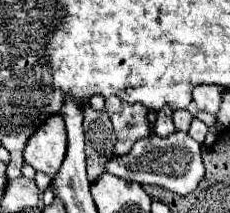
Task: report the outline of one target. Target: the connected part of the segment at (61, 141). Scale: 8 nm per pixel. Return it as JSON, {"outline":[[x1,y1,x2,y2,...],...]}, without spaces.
{"outline":[[49,117,37,133,29,139,25,147,25,163,29,163,35,171,43,171,49,177,55,177,59,171,67,151,67,133,63,117]]}

